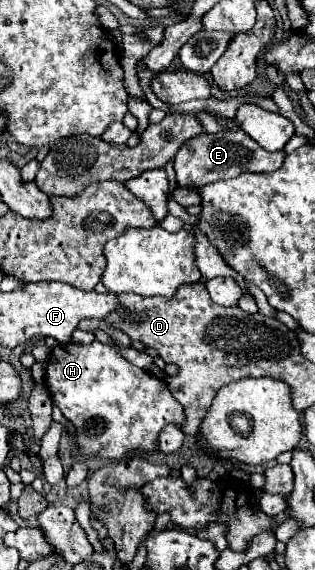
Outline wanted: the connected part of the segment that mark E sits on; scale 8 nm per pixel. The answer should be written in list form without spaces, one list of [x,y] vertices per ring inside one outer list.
[[[202,133],[190,141],[186,141],[180,151],[174,157],[174,171],[176,171],[176,183],[180,187],[202,187],[206,183],[218,181],[218,179],[230,179],[238,177],[242,171],[254,171],[254,173],[270,173],[282,165],[286,157],[286,151],[266,151],[262,149],[248,133]]]

